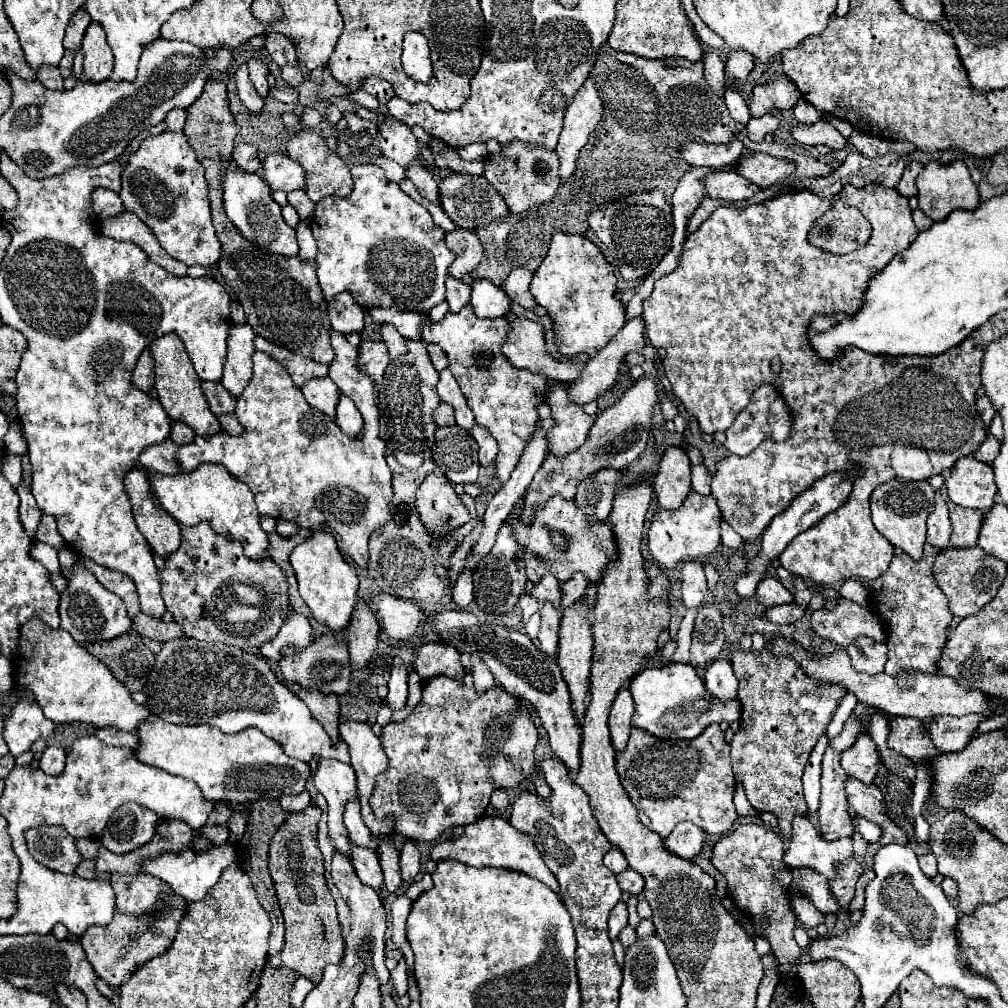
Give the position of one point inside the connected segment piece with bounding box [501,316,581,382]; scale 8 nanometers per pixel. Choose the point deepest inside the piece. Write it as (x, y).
(523, 347)

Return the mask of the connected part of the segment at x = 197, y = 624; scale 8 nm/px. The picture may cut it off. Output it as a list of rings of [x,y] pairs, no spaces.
[[[207,522],[193,528],[181,528],[181,546],[165,560],[161,574],[161,596],[173,620],[185,630],[185,636],[221,642],[245,652],[257,650],[273,638],[287,618],[289,598],[283,570],[271,560],[255,562],[243,554],[243,546],[215,534]]]

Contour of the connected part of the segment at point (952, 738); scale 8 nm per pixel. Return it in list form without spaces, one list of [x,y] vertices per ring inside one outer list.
[[[967,714],[967,716],[945,716],[933,718],[929,722],[929,736],[939,752],[961,752],[971,738],[977,734],[979,724],[987,716],[981,714]]]

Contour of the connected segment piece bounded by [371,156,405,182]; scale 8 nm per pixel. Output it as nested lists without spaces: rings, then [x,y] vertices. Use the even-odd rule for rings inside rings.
[[[375,156],[375,158],[371,160],[371,164],[381,166],[391,182],[401,182],[401,180],[405,178],[405,168],[401,168],[397,162],[393,162],[393,160],[385,158],[385,156]]]

